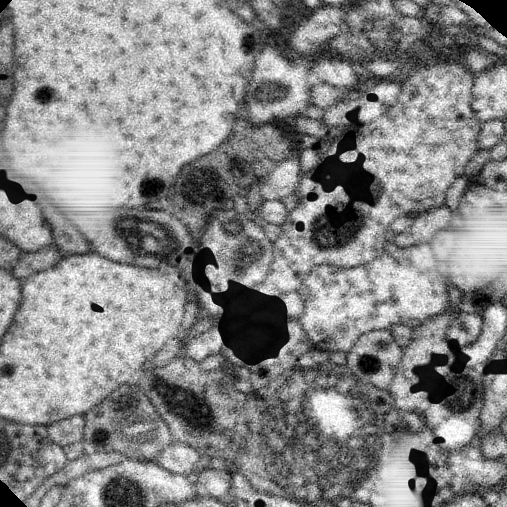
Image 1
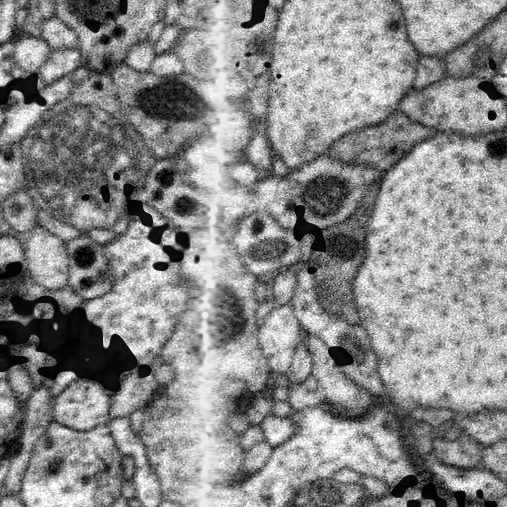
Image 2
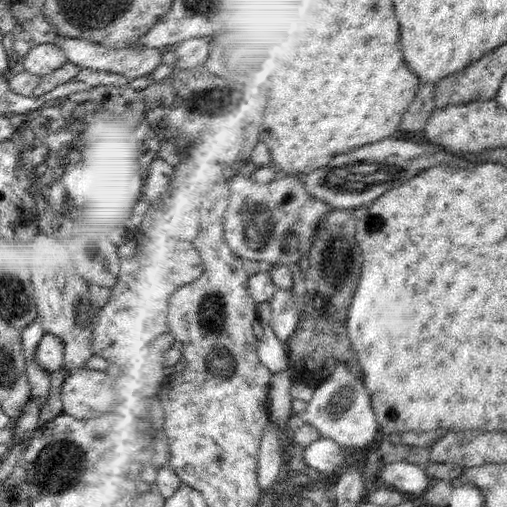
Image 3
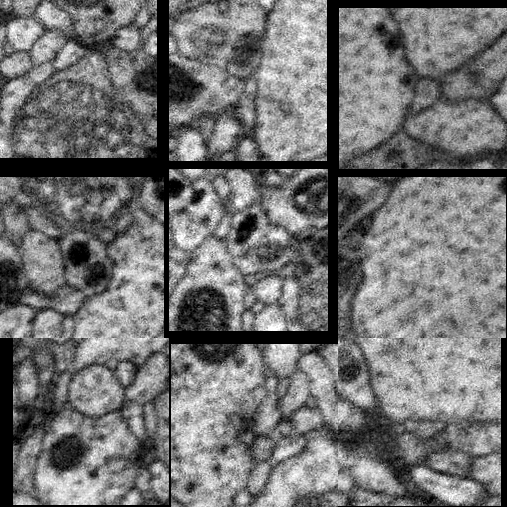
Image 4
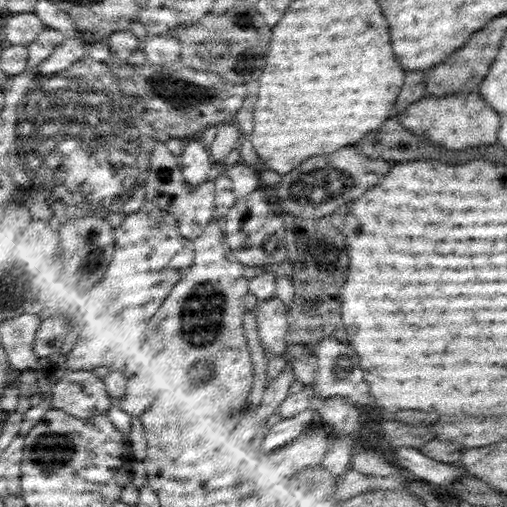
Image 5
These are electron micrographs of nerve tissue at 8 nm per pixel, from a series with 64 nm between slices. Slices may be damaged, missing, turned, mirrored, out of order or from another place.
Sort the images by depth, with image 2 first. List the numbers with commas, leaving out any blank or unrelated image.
2, 4, 5, 1, 3

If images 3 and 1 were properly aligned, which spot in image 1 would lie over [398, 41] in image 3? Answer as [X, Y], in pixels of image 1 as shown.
[16, 327]

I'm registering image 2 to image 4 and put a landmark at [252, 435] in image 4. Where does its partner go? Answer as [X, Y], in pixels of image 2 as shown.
[250, 420]

